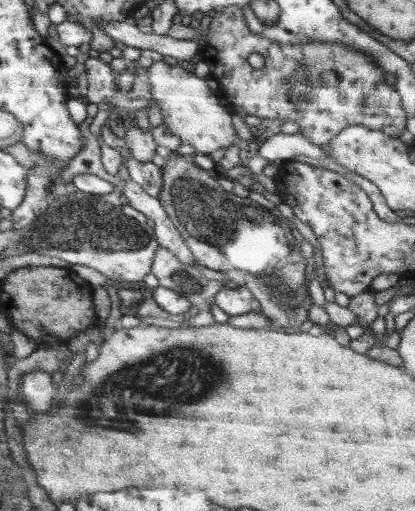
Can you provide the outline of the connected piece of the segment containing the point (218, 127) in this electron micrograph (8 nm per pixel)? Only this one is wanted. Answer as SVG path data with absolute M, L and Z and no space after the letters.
M155 62L148 68L153 95L164 113L165 125L183 142L193 145L197 153L211 155L218 148L227 148L236 142L236 132L230 122L230 114L220 106L220 86L209 77L200 78L194 68Z

